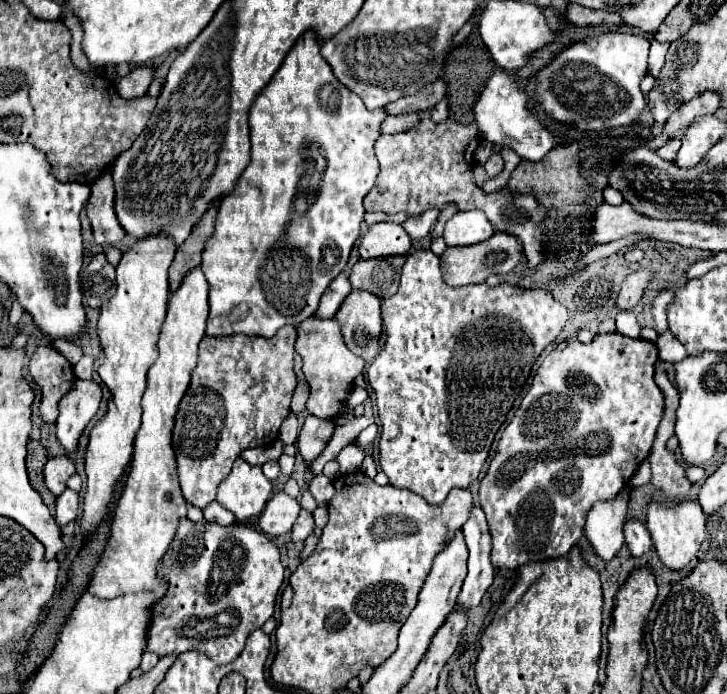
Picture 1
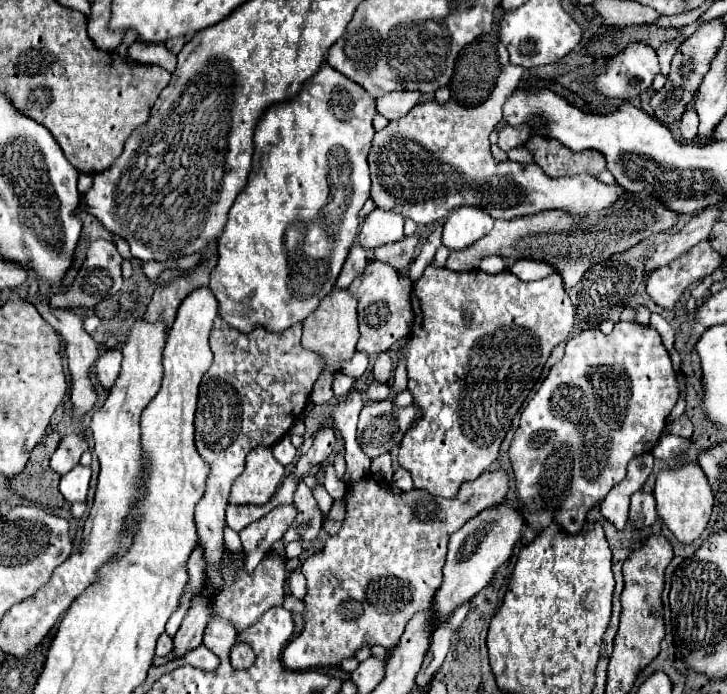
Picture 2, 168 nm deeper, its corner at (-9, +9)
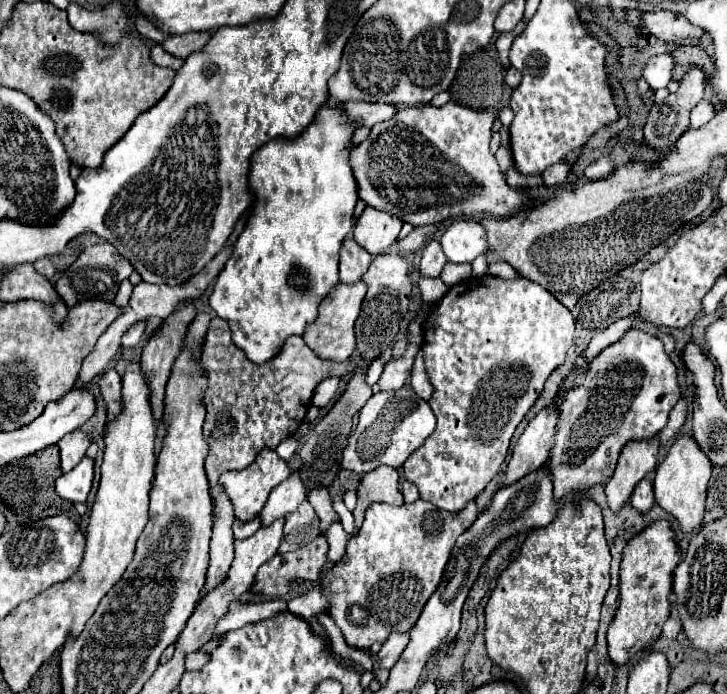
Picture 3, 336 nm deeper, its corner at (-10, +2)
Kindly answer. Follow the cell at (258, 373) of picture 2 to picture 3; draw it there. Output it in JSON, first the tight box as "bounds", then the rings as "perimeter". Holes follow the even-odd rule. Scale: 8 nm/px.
{"bounds":[196,318,352,604],"perimeter":[[[212,318],[210,328],[208,328],[208,336],[204,342],[204,368],[208,372],[208,386],[206,386],[206,396],[204,396],[204,404],[206,404],[206,420],[204,420],[204,438],[208,442],[208,458],[206,458],[206,476],[210,482],[210,494],[214,500],[214,512],[212,512],[212,542],[210,542],[210,566],[208,566],[208,574],[206,574],[206,584],[200,592],[200,598],[196,604],[200,604],[200,600],[206,598],[206,594],[210,594],[210,590],[214,590],[218,584],[222,584],[226,580],[226,574],[230,570],[230,564],[234,560],[234,538],[232,538],[232,522],[234,518],[234,508],[222,488],[222,484],[218,482],[220,476],[224,472],[230,470],[244,470],[248,464],[254,462],[256,454],[262,448],[276,448],[284,438],[290,438],[296,434],[296,430],[300,428],[308,408],[310,408],[310,398],[314,394],[314,390],[318,388],[318,384],[326,378],[338,376],[344,378],[350,368],[352,368],[352,360],[344,360],[344,362],[334,362],[334,360],[326,360],[320,358],[318,354],[314,354],[306,342],[300,336],[290,336],[284,346],[280,348],[280,352],[270,358],[264,364],[254,364],[252,360],[246,358],[246,354],[236,348],[236,344],[230,338],[230,328],[226,324],[226,320],[222,318]]]}

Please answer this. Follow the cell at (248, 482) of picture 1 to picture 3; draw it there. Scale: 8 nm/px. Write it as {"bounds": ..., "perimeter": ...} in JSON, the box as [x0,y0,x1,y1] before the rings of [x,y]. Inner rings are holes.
{"bounds":[220,448,290,522],"perimeter":[[[264,448],[262,452],[258,452],[256,460],[244,468],[244,470],[238,470],[238,472],[228,472],[224,476],[220,476],[220,484],[226,488],[226,494],[228,498],[232,500],[232,506],[234,506],[234,514],[238,520],[242,522],[248,522],[252,520],[254,516],[260,514],[260,510],[264,508],[266,500],[268,500],[268,494],[274,486],[278,486],[282,480],[286,480],[290,476],[290,468],[288,464],[270,448]]]}

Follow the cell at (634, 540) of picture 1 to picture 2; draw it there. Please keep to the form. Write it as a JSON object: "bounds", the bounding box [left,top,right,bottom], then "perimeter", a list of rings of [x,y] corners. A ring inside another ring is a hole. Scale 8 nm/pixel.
{"bounds":[629,489,657,529],"perimeter":[[[639,489],[631,497],[629,521],[633,523],[633,527],[641,529],[641,527],[653,525],[655,519],[657,519],[657,511],[655,511],[655,497],[653,497],[653,493],[647,493],[647,491]]]}

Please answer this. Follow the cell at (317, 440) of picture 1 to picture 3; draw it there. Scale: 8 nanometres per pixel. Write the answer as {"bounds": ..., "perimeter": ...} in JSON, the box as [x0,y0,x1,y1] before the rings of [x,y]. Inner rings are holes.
{"bounds":[260,470,308,524],"perimeter":[[[300,470],[292,472],[282,484],[278,484],[266,502],[266,508],[260,512],[260,518],[266,524],[272,524],[272,520],[286,516],[288,512],[294,512],[304,500],[308,492],[308,484],[298,476]]]}

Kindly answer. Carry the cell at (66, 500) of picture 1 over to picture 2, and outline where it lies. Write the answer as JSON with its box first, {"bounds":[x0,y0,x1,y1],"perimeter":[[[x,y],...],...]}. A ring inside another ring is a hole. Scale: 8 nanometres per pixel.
{"bounds":[59,465,91,503],"perimeter":[[[77,465],[61,477],[59,489],[61,489],[63,497],[71,503],[85,501],[87,499],[87,489],[89,489],[89,479],[91,479],[91,467]]]}

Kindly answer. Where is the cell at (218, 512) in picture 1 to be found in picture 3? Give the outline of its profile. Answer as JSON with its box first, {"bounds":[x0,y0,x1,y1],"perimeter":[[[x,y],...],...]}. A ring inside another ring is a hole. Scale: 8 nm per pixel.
{"bounds":[232,518,262,540],"perimeter":[[[254,518],[254,520],[250,520],[250,522],[240,522],[240,520],[236,520],[234,526],[232,526],[234,538],[236,538],[236,540],[244,540],[244,538],[252,536],[260,526],[262,526],[262,520],[260,520],[260,518]]]}

